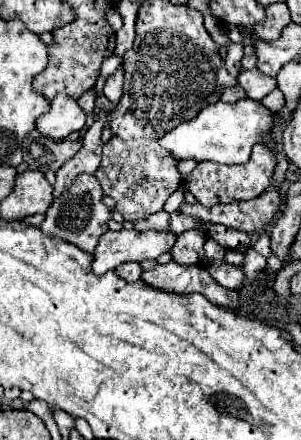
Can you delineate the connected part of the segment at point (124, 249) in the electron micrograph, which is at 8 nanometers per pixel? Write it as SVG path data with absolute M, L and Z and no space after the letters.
M107 230L99 244L93 250L93 272L105 274L107 270L117 268L123 262L141 262L149 258L157 258L163 252L173 248L175 236L169 232L155 232L155 230Z

